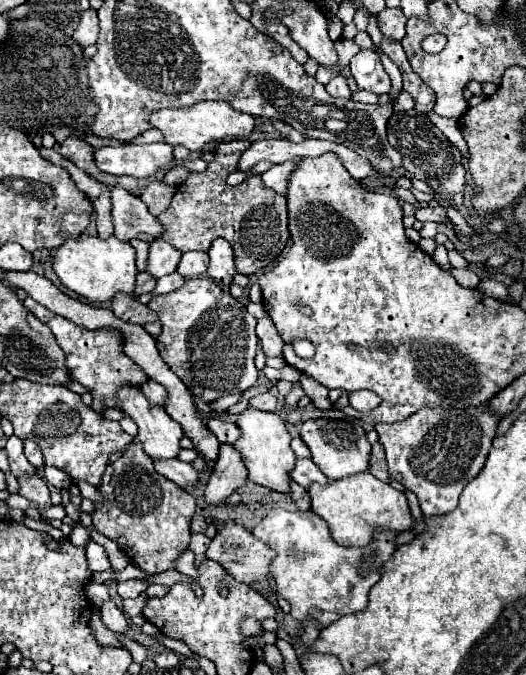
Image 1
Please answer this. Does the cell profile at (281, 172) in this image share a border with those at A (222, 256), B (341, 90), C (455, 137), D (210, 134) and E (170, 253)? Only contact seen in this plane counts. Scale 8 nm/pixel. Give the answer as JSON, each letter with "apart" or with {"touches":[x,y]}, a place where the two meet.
{"A":"apart","B":"apart","C":"apart","D":"apart","E":"apart"}

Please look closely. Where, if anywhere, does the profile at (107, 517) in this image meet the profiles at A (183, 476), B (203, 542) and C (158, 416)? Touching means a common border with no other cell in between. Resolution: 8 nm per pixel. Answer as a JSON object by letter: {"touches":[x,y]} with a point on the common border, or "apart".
{"A":{"touches":[165,476]},"B":{"touches":[189,540]},"C":{"touches":[143,449]}}

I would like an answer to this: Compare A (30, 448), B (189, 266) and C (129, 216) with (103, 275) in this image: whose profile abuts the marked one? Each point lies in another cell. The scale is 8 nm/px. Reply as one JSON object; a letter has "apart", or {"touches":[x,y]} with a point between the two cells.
{"A":"apart","B":"apart","C":{"touches":[119,238]}}

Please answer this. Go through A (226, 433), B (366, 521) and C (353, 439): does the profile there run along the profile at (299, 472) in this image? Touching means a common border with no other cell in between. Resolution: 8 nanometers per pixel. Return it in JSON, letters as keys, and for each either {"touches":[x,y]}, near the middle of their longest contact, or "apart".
{"A":"apart","B":{"touches":[318,483]},"C":{"touches":[319,469]}}

